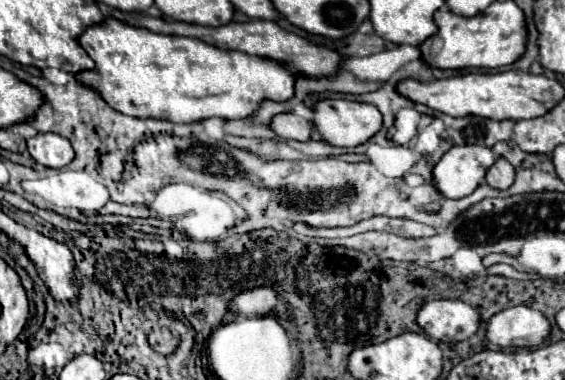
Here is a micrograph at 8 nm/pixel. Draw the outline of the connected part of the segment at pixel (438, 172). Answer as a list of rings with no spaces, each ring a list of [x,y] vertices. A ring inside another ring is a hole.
[[[462,145],[448,149],[432,169],[436,191],[446,199],[470,195],[496,161],[492,149],[484,145]]]

